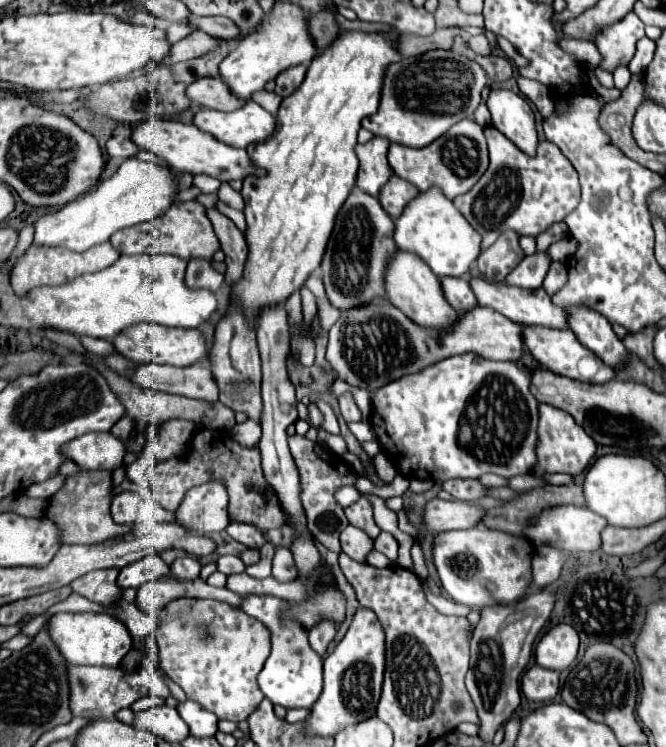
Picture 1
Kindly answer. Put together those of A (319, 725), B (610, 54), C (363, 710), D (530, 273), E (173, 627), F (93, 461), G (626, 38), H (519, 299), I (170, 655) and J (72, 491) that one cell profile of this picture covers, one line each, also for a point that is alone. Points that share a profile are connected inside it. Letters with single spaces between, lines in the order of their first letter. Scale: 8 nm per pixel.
A C
B G
D
E I
F
H
J

